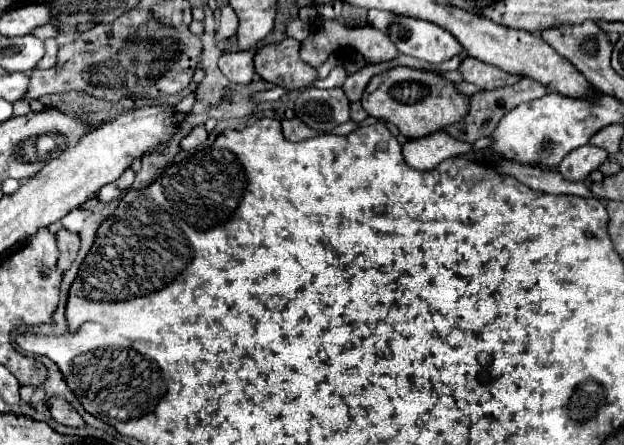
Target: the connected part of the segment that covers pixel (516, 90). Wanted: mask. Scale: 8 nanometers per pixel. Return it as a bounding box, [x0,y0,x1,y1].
[445,79,545,143]

